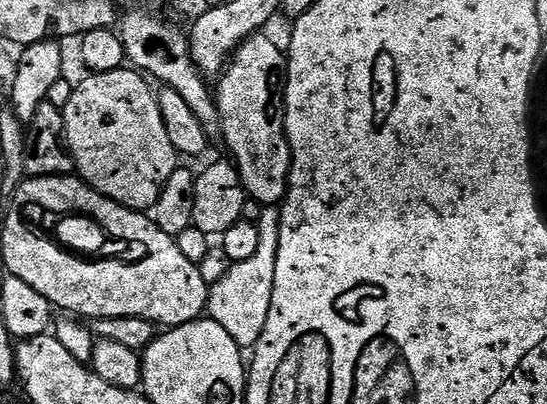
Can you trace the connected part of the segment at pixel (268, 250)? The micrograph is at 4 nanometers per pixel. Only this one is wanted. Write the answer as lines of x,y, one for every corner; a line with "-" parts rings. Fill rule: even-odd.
267,207
257,217
261,231
261,244
249,259
236,261
220,281
210,286
207,294
206,312
210,320
221,323
229,335
244,351
254,350
261,331
265,331
265,319
269,319
269,303
273,303
273,275
277,271
277,251
279,250
279,209

